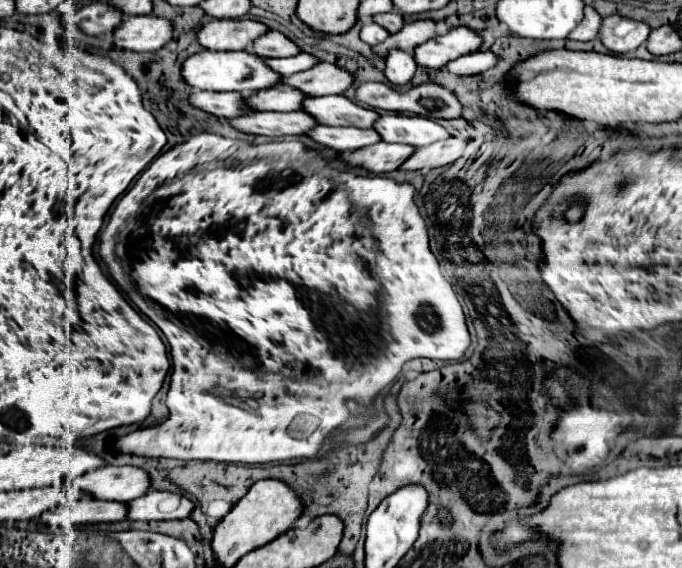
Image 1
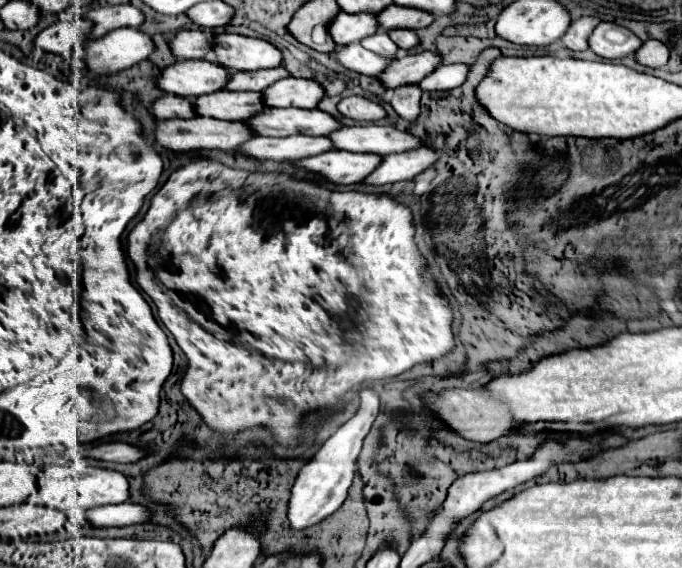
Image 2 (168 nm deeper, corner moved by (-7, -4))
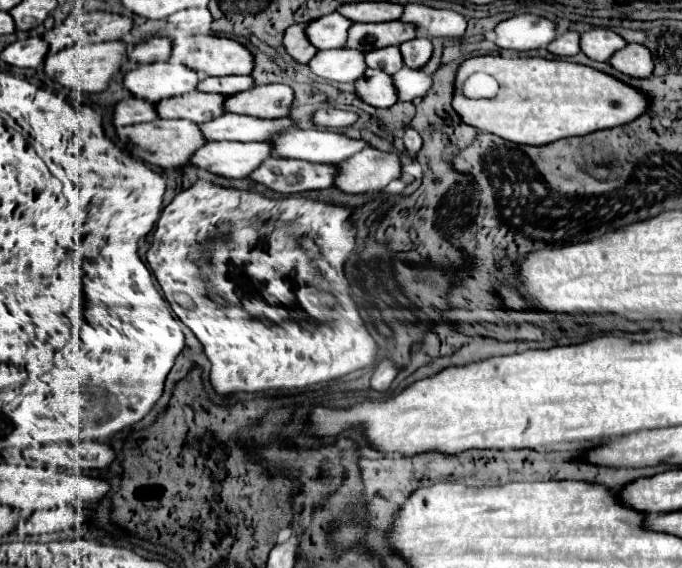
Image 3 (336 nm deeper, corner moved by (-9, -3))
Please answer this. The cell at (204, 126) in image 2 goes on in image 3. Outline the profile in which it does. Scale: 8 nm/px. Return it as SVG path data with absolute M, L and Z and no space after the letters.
M157 119L149 123L119 127L117 135L121 141L125 141L125 147L133 157L141 157L145 163L159 165L163 169L187 165L189 157L193 157L193 153L207 143L199 125L185 119Z

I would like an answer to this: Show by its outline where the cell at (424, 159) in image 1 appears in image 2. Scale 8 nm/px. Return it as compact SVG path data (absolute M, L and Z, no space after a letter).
M421 146L419 150L409 150L409 152L387 154L381 158L381 164L369 176L363 178L363 184L381 186L381 184L411 180L425 168L433 166L435 158L437 154L427 146Z

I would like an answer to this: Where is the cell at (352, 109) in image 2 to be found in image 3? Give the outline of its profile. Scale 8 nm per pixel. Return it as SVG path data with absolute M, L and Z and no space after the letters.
M319 109L315 111L315 123L329 127L329 129L341 129L341 127L349 127L357 121L357 113L353 111L345 111L345 109Z

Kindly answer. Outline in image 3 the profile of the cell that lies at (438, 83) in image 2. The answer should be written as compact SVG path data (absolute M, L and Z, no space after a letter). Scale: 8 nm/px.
M403 67L395 81L399 81L399 99L401 101L413 101L417 97L423 97L431 89L431 75L423 69L409 69Z

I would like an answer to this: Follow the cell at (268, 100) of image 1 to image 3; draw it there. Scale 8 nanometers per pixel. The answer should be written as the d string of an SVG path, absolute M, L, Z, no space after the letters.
M185 93L179 97L169 97L157 103L157 113L161 119L189 119L197 125L221 117L225 113L225 97L219 93Z

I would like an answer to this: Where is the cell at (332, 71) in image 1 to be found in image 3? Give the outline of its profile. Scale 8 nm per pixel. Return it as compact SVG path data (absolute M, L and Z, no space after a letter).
M257 85L227 97L225 111L253 117L289 117L295 91L289 85Z

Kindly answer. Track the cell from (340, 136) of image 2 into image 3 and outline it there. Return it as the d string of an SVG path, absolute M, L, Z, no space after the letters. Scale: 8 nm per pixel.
M293 129L271 139L273 157L295 157L317 163L347 161L353 153L369 147L365 139L351 139L329 129Z

